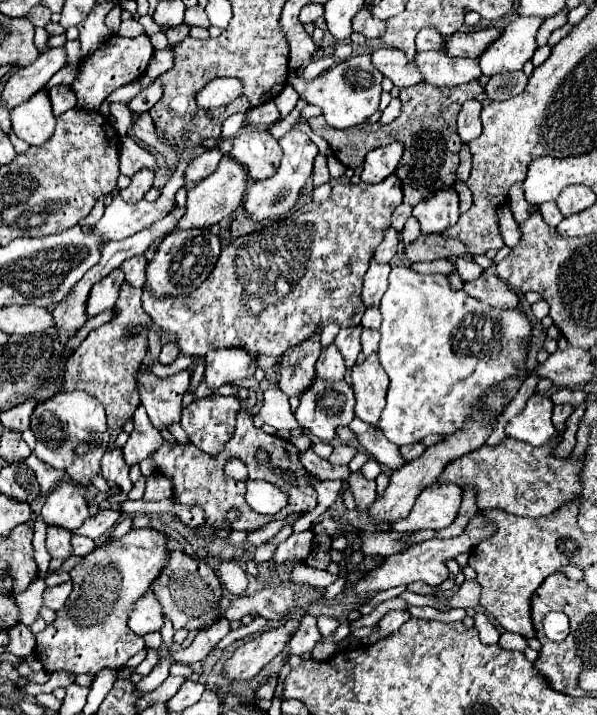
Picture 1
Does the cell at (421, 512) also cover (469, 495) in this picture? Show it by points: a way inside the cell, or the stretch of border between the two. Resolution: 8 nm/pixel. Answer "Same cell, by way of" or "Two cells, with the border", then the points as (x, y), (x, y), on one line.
Two cells, with the border (436, 531), (440, 529), (445, 529), (454, 522), (454, 519), (456, 518), (456, 515), (458, 514), (461, 505), (463, 490)

